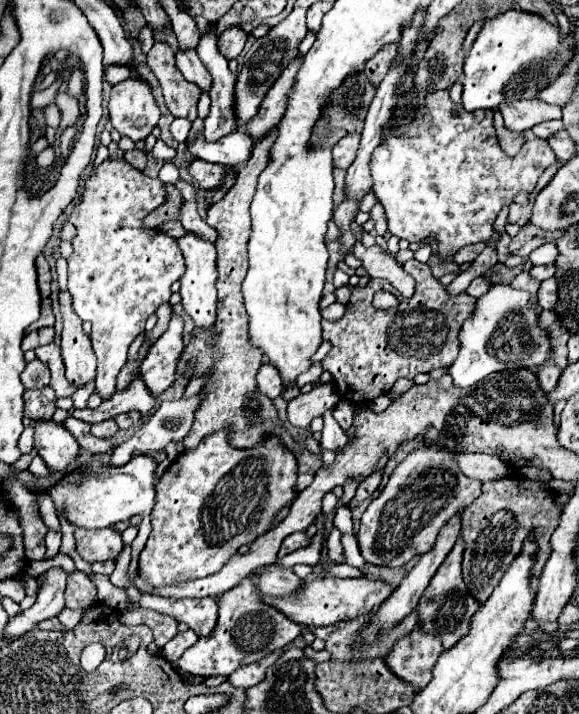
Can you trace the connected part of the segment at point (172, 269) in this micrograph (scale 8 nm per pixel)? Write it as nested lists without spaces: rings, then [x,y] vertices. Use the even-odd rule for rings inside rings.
[[[105,160],[97,166],[85,182],[79,204],[73,208],[69,222],[77,228],[73,240],[73,254],[67,258],[69,264],[69,292],[73,296],[73,308],[81,320],[91,320],[91,344],[97,356],[97,378],[95,390],[103,400],[115,394],[115,380],[119,370],[127,362],[127,348],[137,334],[145,330],[145,320],[171,298],[171,284],[179,280],[185,272],[183,256],[177,240],[159,232],[143,228],[143,218],[161,206],[165,200],[165,190],[161,180],[153,180],[129,166],[125,160]]]

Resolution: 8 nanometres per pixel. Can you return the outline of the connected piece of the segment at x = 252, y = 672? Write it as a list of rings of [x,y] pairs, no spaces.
[[[273,652],[271,656],[259,660],[259,664],[249,664],[247,668],[239,668],[239,672],[233,672],[231,676],[227,676],[227,682],[233,686],[241,686],[241,688],[251,688],[255,684],[259,684],[265,678],[265,670],[279,658],[277,652]]]

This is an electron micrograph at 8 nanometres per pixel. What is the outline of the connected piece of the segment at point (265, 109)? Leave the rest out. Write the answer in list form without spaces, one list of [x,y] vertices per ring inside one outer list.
[[[297,56],[285,70],[283,74],[279,76],[279,80],[271,86],[271,90],[267,92],[261,108],[259,108],[259,114],[255,116],[255,120],[251,120],[247,124],[247,134],[251,134],[253,142],[257,142],[259,138],[263,138],[273,126],[279,124],[285,108],[287,108],[287,96],[289,96],[289,90],[293,88],[293,82],[295,82],[295,76],[299,72],[299,64],[303,64],[303,56]]]

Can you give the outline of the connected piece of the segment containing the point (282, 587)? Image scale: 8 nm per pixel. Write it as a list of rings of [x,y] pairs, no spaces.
[[[267,566],[259,578],[259,590],[267,596],[291,596],[303,586],[303,580],[293,574],[293,570],[283,570],[277,566]]]

